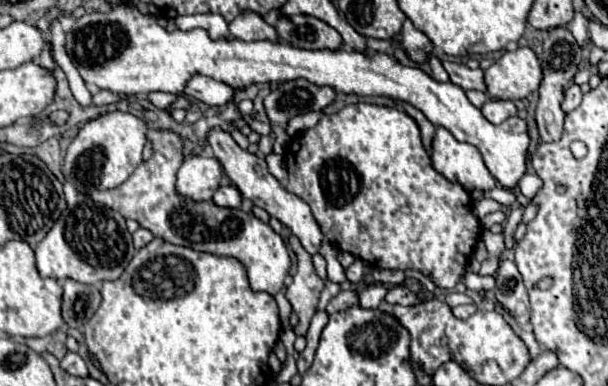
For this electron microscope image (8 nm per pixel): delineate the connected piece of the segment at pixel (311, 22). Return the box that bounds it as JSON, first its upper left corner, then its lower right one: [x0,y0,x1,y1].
[276,16,342,50]

